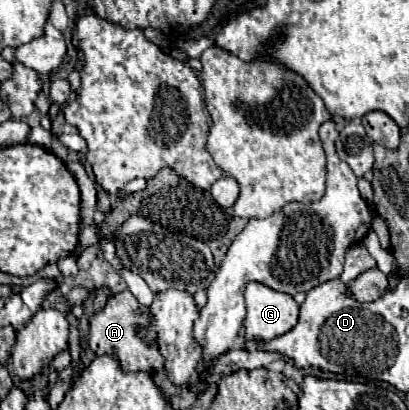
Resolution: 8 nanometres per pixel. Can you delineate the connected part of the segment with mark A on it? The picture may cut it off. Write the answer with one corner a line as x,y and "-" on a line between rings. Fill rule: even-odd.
121,291
117,295
113,295
107,305
95,313
91,317
91,333
89,333
89,349
95,355
111,355
115,361
119,361
121,369
127,373
155,373
155,371
163,371
163,357
161,353
157,353
157,349
153,349
151,345
145,345
145,341
141,341
137,337
137,327
139,325
147,325
149,323
149,315
147,315
147,307
141,305
131,291

